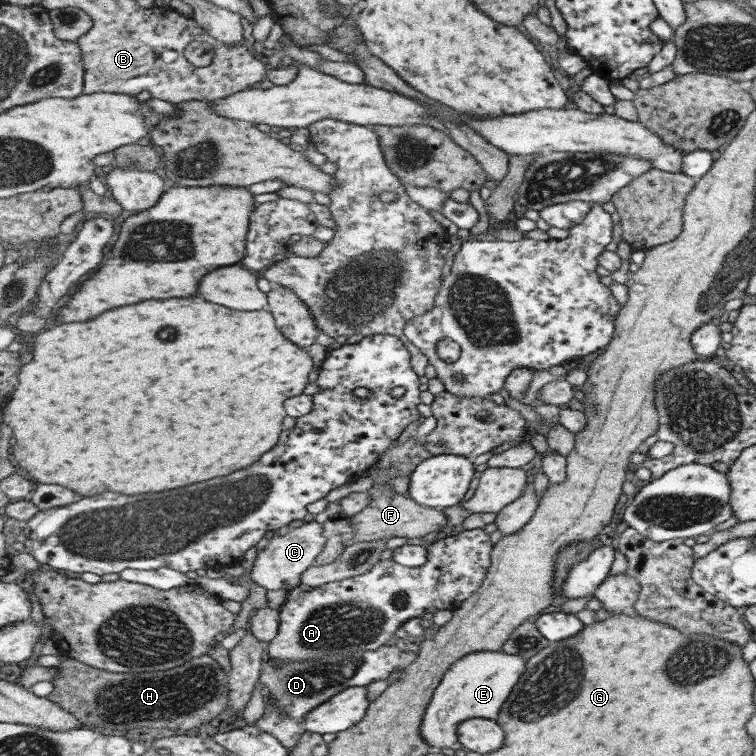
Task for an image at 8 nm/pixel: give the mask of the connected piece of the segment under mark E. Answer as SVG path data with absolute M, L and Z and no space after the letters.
M503 650L474 652L454 662L426 710L422 722L422 736L438 750L464 748L458 737L460 724L474 718L497 720L503 705L522 680L525 670L526 660L522 656Z

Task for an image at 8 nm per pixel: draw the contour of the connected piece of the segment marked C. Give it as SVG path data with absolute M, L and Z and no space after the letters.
M311 519L299 527L290 527L278 533L259 549L251 579L258 586L268 590L293 591L301 584L303 573L315 565L323 548L327 546L327 539L324 535L324 526Z

